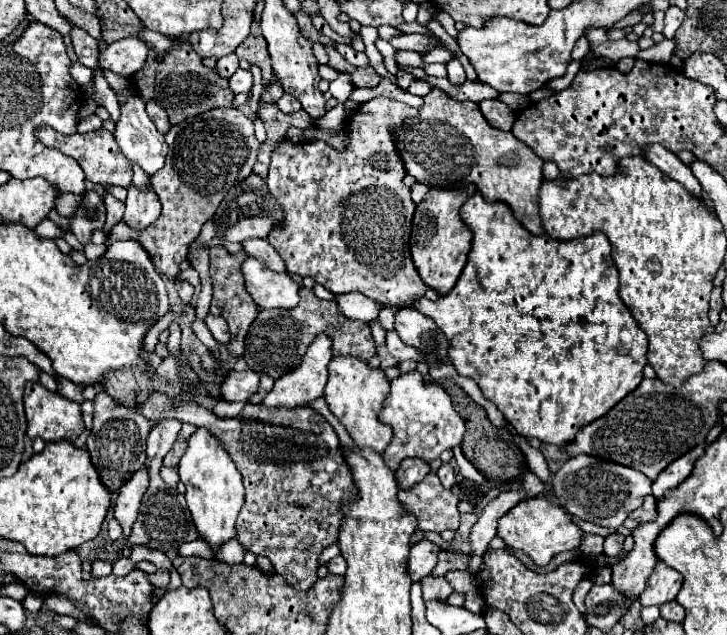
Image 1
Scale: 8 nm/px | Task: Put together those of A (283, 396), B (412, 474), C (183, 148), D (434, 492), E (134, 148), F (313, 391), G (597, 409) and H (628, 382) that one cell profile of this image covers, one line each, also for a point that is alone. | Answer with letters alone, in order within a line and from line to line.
A F
B
C
D
E
G H

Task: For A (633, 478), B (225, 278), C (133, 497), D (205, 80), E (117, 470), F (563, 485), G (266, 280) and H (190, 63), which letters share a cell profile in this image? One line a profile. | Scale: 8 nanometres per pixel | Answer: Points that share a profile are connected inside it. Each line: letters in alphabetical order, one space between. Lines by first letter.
A F
B
C
D H
E
G

